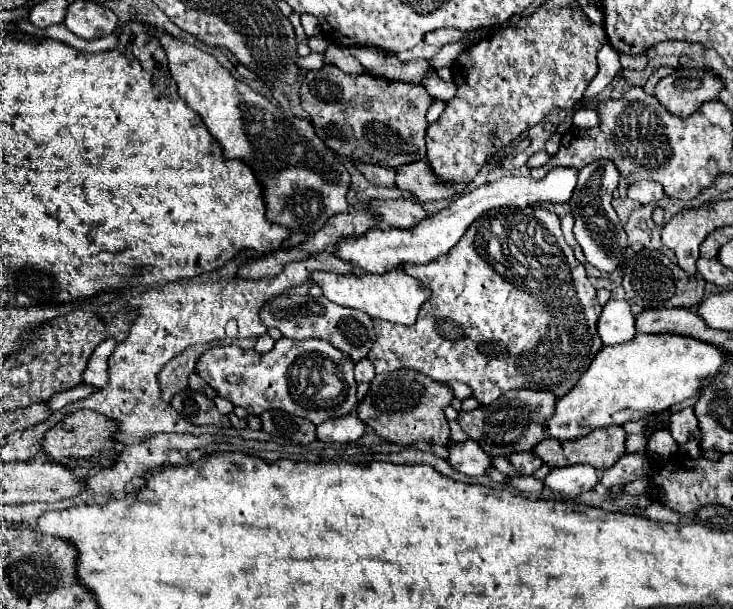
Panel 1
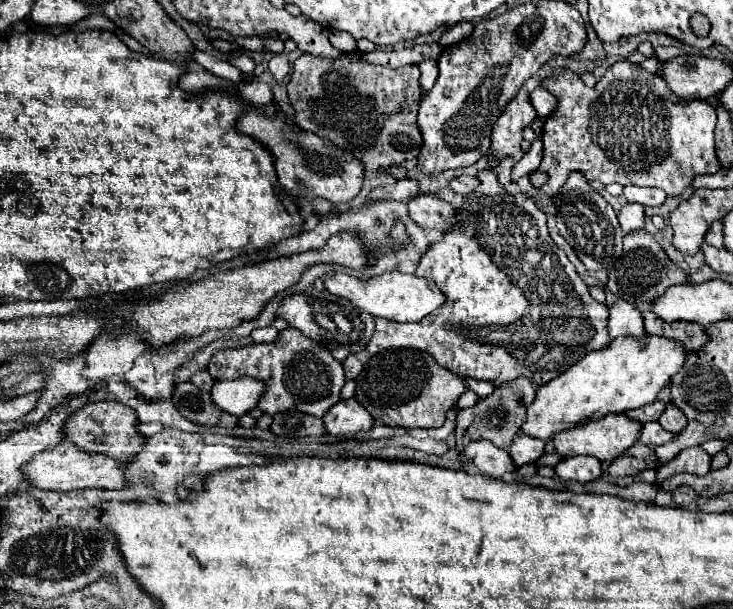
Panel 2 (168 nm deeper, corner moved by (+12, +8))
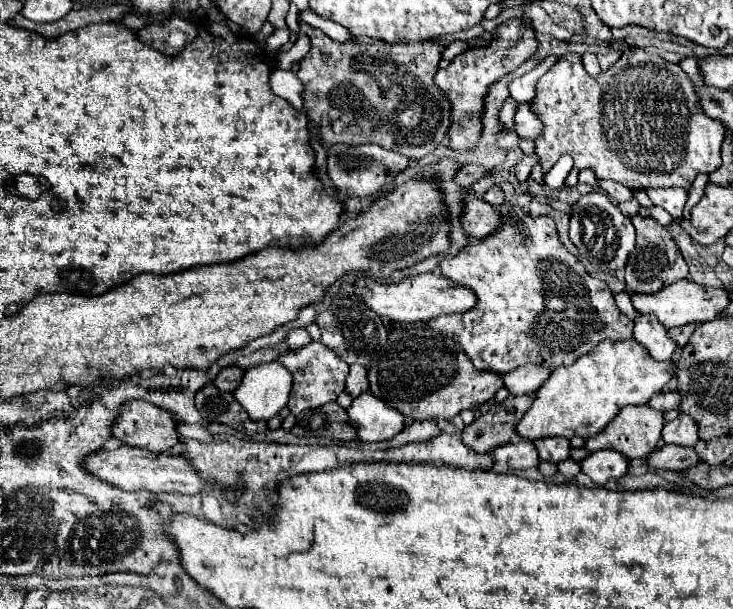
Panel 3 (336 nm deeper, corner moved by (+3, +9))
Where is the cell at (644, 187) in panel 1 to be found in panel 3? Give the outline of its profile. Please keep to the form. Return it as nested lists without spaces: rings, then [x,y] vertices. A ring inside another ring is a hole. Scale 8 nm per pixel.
[[[669,187],[669,189],[649,189],[645,193],[653,201],[653,205],[661,205],[673,217],[681,217],[683,207],[687,203],[687,191],[685,189]]]

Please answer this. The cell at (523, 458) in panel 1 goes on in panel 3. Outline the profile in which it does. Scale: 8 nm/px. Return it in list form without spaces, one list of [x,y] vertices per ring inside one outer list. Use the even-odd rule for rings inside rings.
[[[545,437],[545,439],[533,441],[533,445],[537,447],[539,461],[559,463],[569,457],[569,439],[565,437]]]

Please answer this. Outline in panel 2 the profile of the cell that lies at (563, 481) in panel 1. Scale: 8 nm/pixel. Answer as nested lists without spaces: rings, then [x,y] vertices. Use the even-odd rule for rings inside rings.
[[[570,456],[556,466],[556,474],[572,482],[592,482],[602,476],[602,462],[592,456]]]

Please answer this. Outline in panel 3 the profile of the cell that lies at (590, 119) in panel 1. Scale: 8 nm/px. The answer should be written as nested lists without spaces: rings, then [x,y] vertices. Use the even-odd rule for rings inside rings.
[[[547,57],[545,63],[541,63],[537,69],[533,69],[533,71],[527,73],[527,75],[523,75],[521,79],[515,79],[515,81],[509,85],[511,97],[513,97],[517,103],[533,103],[537,79],[541,77],[541,73],[547,73],[547,69],[549,69],[555,61],[557,61],[557,57]]]

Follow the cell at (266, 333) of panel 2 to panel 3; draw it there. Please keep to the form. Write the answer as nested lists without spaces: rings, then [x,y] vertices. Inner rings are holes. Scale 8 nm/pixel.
[[[291,329],[285,337],[285,343],[291,347],[291,349],[297,349],[297,347],[305,347],[307,343],[311,341],[309,333],[305,329]]]

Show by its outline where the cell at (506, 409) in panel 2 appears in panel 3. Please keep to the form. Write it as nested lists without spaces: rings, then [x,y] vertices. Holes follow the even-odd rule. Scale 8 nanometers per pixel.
[[[535,393],[509,395],[501,405],[493,405],[485,415],[463,429],[463,443],[475,453],[489,453],[493,447],[509,443],[515,437],[515,425],[527,413]]]

